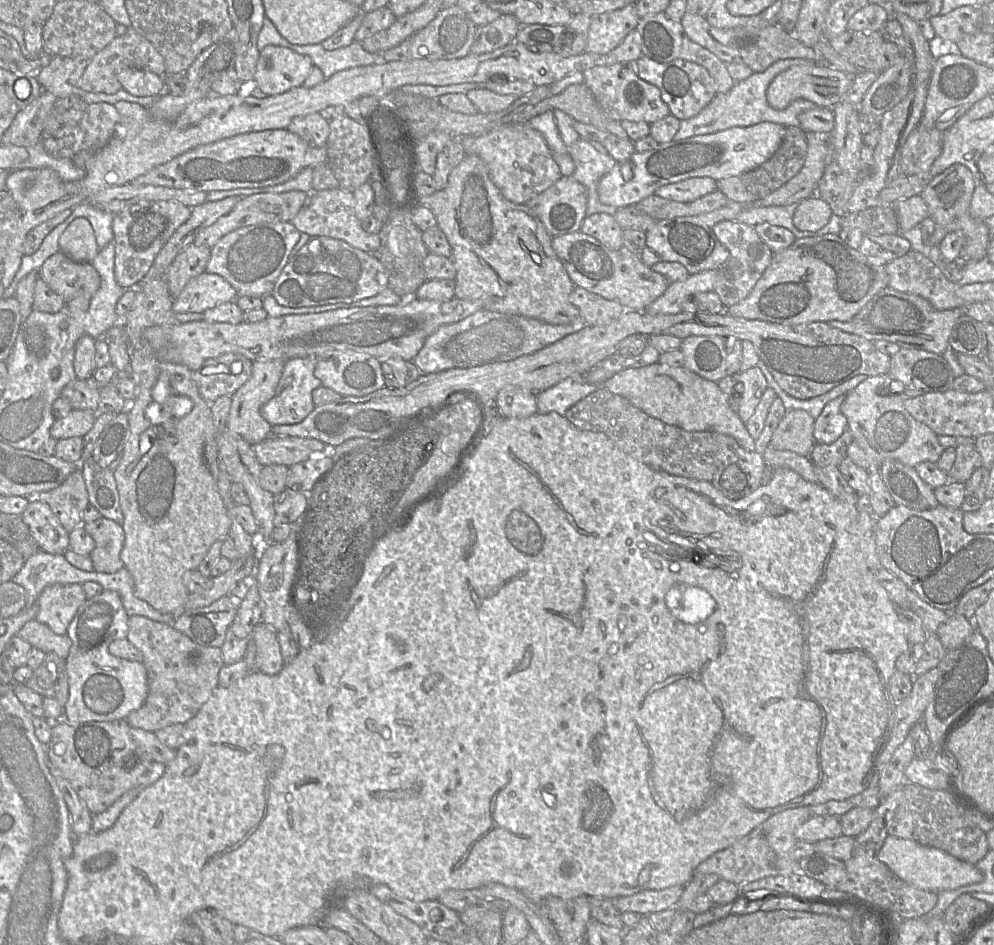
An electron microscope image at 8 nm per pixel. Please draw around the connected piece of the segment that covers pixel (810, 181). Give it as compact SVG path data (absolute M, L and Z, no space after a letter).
M807 133L808 150L802 169L779 189L760 199L755 205L786 206L817 195L819 183L830 159L827 137Z

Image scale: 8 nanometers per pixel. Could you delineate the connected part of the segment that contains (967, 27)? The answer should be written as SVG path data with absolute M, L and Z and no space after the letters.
M962 6L945 15L936 15L929 19L936 37L942 39L946 49L953 52L954 43L963 34L972 34L978 27L978 7Z

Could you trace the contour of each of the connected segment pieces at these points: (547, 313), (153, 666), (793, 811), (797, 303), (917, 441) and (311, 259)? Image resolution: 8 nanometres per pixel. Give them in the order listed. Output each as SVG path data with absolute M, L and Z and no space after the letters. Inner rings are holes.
M466 155L454 168L443 190L429 196L409 197L402 203L409 208L418 205L430 209L445 234L456 267L455 297L479 303L482 309L534 318L548 324L581 325L579 309L570 301L575 285L552 248L552 237L542 222L525 205L513 203L493 183L486 164L477 155Z
M129 616L128 626L127 639L143 655L148 695L143 705L125 720L131 727L153 733L175 723L186 724L218 687L219 671L224 665L221 649L197 644L173 626L144 616Z
M808 806L789 808L770 816L749 834L736 840L732 845L717 851L701 862L693 875L717 874L721 879L738 886L767 876L791 875L797 870L798 862L792 857L797 841L795 830L812 816Z
M837 234L795 239L787 248L774 252L770 265L756 282L750 294L724 311L734 317L762 320L781 325L799 325L811 322L851 320L877 293L887 287L885 265L875 264L858 249L847 245Z
M887 375L869 376L846 394L840 406L847 419L847 430L865 451L869 465L877 464L879 467L886 459L894 459L913 468L921 462L936 464L944 451L937 435L915 420L904 407L903 387L902 383L888 379ZM893 389L895 391L889 391Z
M315 236L311 237L298 251L292 250L271 295L282 306L299 308L335 303L350 304L375 296L386 287L388 287L387 271L374 254L363 252L343 240Z

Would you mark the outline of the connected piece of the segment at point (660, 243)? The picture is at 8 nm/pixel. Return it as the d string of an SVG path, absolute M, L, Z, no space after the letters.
M729 202L726 206L695 216L658 220L645 232L646 243L641 253L643 263L651 267L658 262L679 262L689 274L718 270L729 258L729 251L714 234L714 226L721 221L736 220L745 205Z

